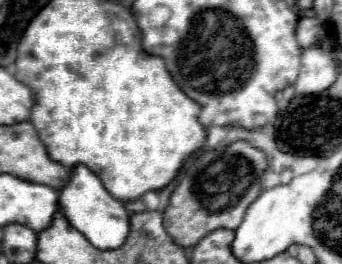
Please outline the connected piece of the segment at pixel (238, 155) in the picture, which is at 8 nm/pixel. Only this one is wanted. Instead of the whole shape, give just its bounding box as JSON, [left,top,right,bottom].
[164,141,268,247]

